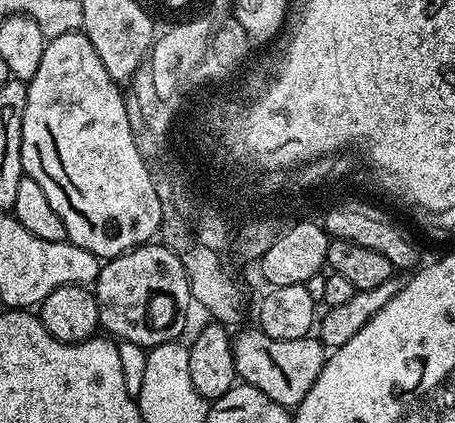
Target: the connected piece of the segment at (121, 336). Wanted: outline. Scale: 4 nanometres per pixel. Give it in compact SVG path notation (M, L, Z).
M136 246L120 256L105 259L98 267L98 279L92 283L92 289L98 305L98 324L107 335L143 348L176 342L183 337L181 334L186 330L186 317L192 307L190 281L181 258L167 246Z

